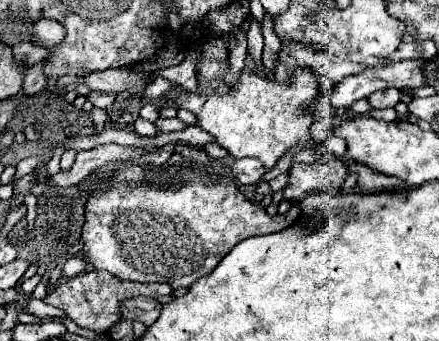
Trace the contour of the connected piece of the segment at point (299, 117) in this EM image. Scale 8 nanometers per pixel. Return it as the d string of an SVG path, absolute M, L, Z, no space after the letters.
M244 69L240 83L226 97L216 95L208 85L202 83L198 87L200 95L182 93L174 105L192 111L202 129L214 135L216 141L230 151L230 155L236 155L236 159L256 157L264 165L274 167L284 155L296 153L300 143L310 151L318 147L318 143L310 137L310 125L316 121L314 113L310 111L310 103L320 95L318 77L306 69L296 69L294 77L296 79L292 79L290 85L282 87L268 81L264 75Z

